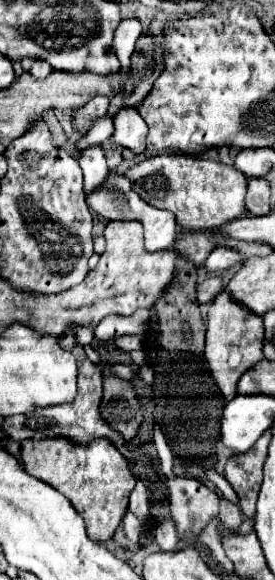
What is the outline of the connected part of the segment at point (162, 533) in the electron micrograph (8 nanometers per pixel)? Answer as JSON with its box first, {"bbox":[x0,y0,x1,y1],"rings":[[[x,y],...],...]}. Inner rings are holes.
{"bbox":[155,519,179,551],"rings":[[[167,519],[163,521],[157,521],[157,529],[155,529],[155,539],[159,543],[159,547],[163,551],[175,551],[177,543],[179,543],[179,537],[177,537],[177,531],[175,531],[175,525]]]}

